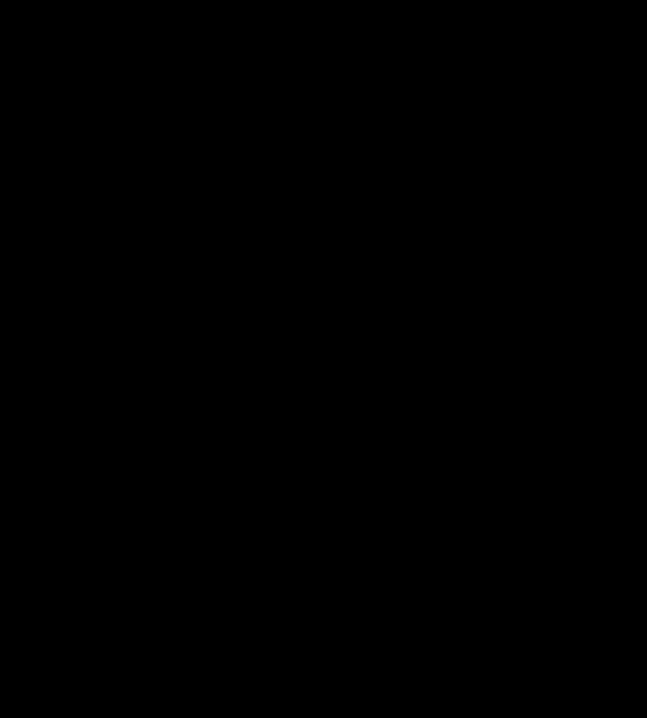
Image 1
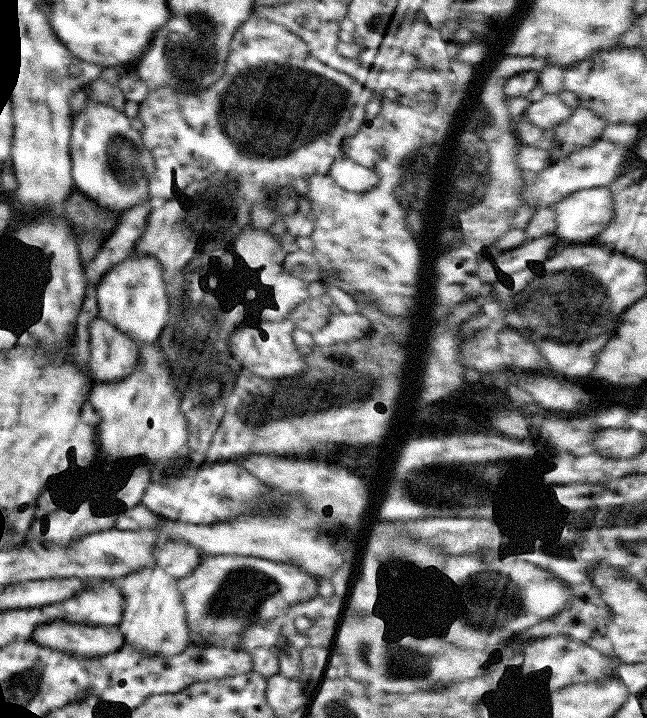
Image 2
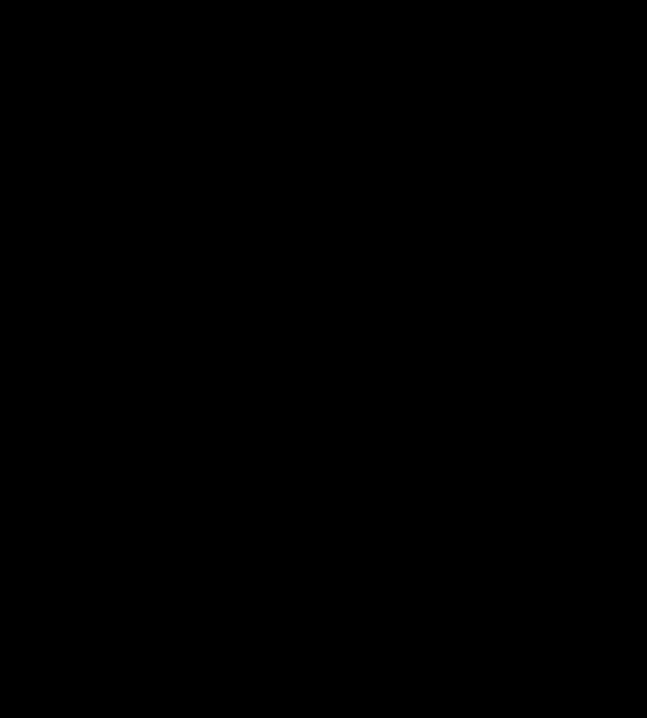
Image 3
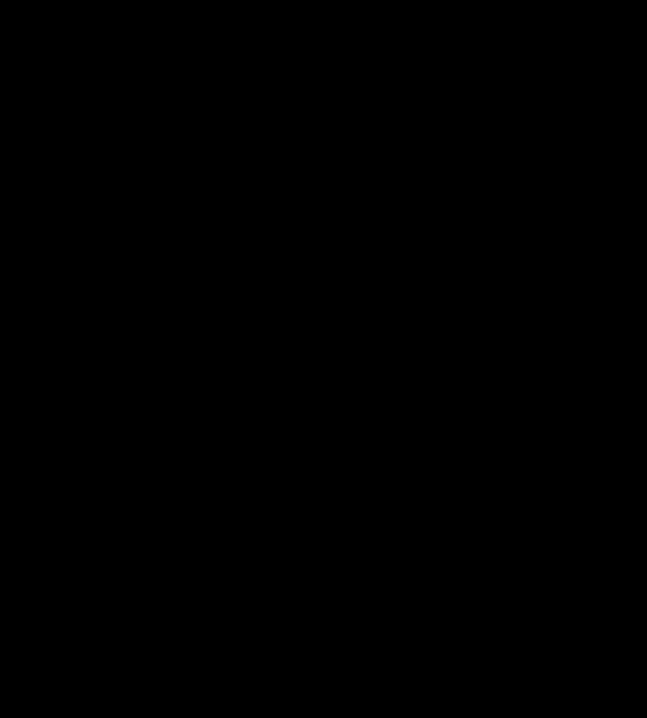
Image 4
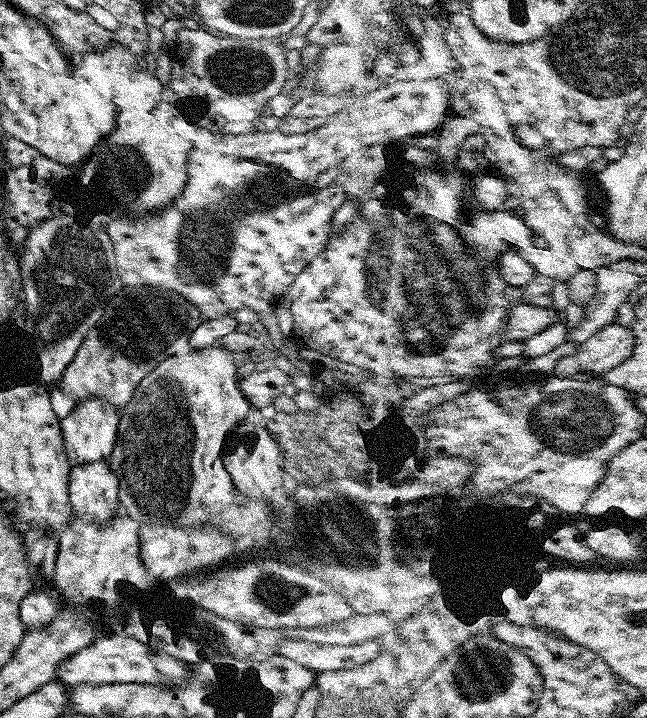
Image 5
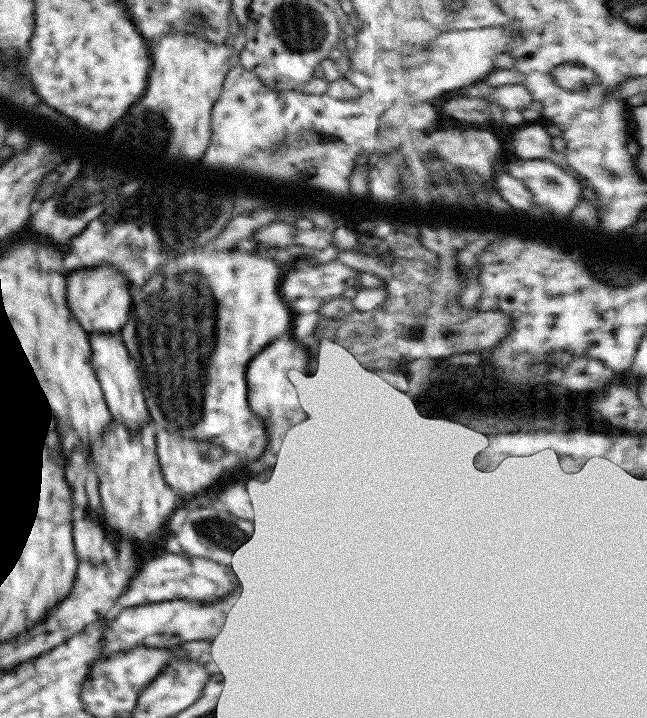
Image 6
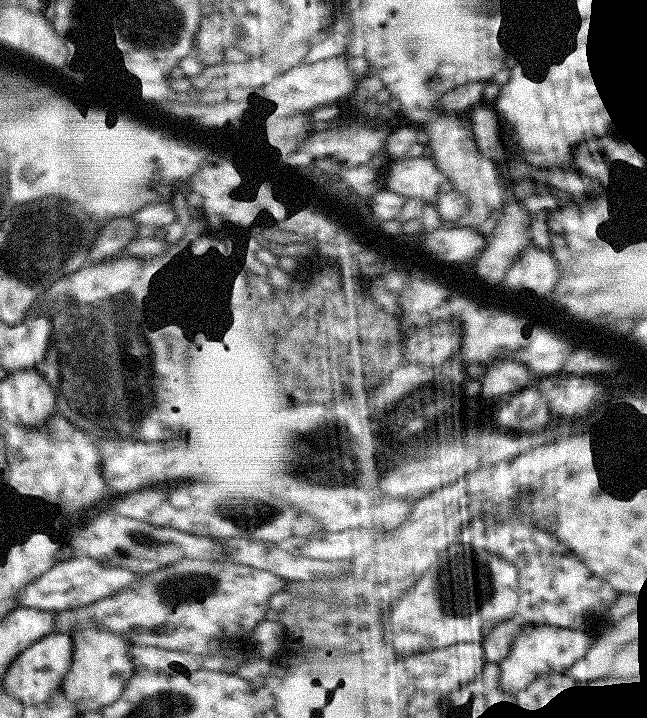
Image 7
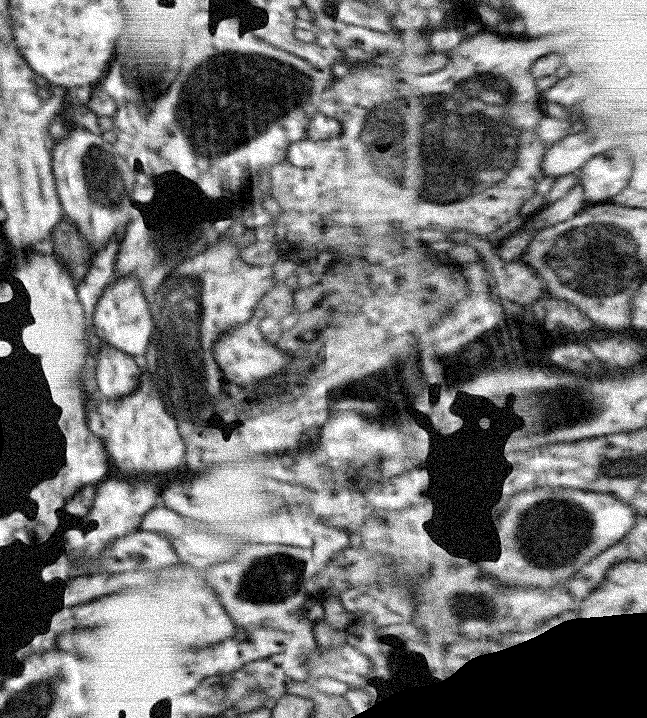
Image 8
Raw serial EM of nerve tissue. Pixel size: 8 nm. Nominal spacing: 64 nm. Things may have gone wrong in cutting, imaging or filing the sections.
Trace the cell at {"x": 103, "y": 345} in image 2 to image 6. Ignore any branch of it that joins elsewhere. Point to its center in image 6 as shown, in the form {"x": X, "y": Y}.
{"x": 118, "y": 375}

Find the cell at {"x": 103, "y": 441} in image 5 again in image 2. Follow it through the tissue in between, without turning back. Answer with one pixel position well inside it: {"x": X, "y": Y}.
{"x": 133, "y": 298}

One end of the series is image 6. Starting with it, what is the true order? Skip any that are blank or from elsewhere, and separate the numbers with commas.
6, 5, 7, 8, 2

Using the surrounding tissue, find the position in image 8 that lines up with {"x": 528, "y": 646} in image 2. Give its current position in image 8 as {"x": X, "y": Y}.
{"x": 601, "y": 571}

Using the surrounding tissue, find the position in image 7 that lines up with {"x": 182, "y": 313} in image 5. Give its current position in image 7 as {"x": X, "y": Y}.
{"x": 71, "y": 232}

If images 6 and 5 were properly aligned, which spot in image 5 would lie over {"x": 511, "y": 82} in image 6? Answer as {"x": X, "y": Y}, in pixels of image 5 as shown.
{"x": 471, "y": 132}

